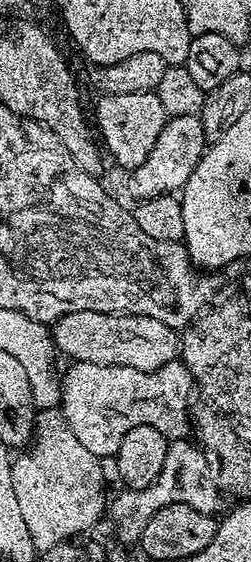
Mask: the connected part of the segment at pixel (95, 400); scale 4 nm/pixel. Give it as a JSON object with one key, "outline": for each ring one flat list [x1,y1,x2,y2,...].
{"outline":[[180,360,167,362,158,370,75,361,62,374,60,390,59,409,66,424,74,432,78,444,98,459,113,457,118,448,122,448,122,438,130,428,149,426,158,428,169,440,184,440,194,426,190,413,194,402,192,373]]}

